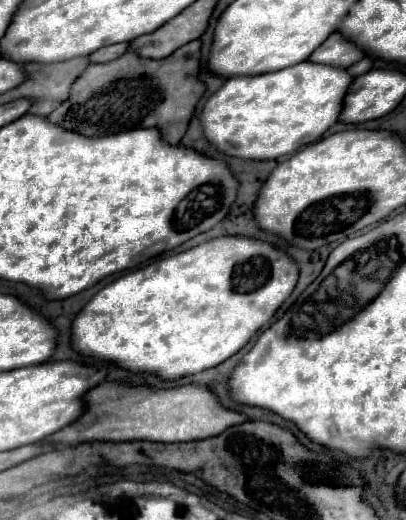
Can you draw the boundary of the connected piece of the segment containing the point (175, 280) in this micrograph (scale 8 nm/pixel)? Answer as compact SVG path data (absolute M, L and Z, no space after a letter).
M220 236L190 250L170 254L120 276L102 288L74 318L72 344L80 354L116 362L128 370L156 372L166 380L222 364L268 324L298 284L300 266L282 248L246 236Z

